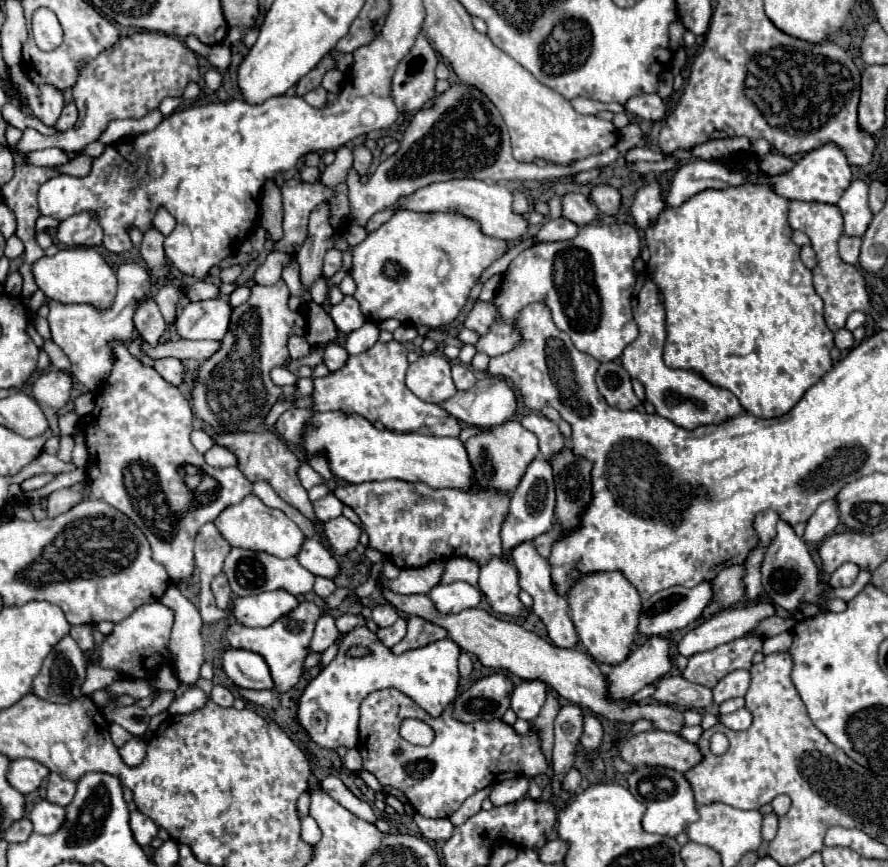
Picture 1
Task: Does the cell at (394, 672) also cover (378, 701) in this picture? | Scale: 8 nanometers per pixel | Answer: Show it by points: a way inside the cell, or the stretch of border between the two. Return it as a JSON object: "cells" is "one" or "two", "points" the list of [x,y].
{"cells":"two","points":[[357,749],[357,744],[359,744],[360,705],[369,694],[377,690],[399,690],[399,692],[405,693],[433,716]]}

